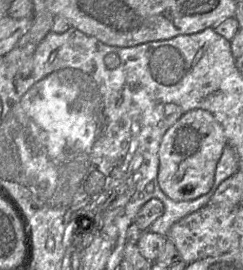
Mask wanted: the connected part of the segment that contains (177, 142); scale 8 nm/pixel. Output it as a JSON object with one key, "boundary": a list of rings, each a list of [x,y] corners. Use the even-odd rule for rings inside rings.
{"boundary":[[[193,109],[183,114],[162,137],[159,150],[158,183],[171,200],[192,201],[211,189],[217,163],[227,139],[223,127],[212,113]]]}

